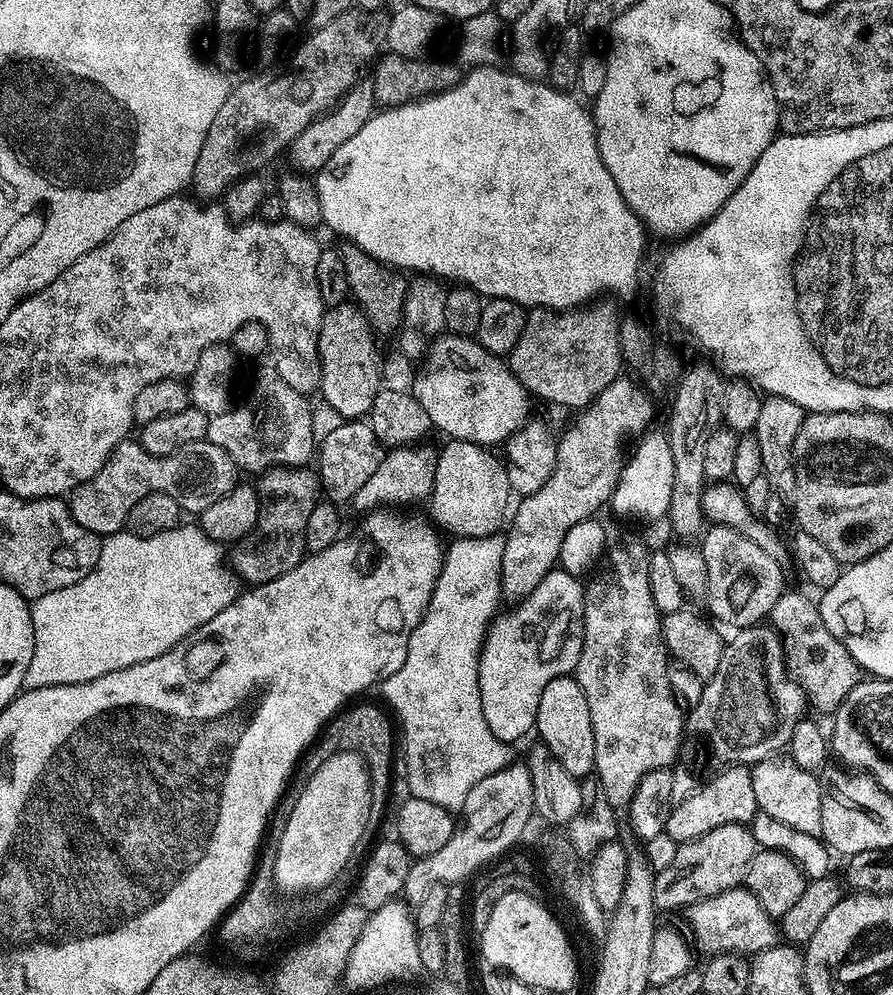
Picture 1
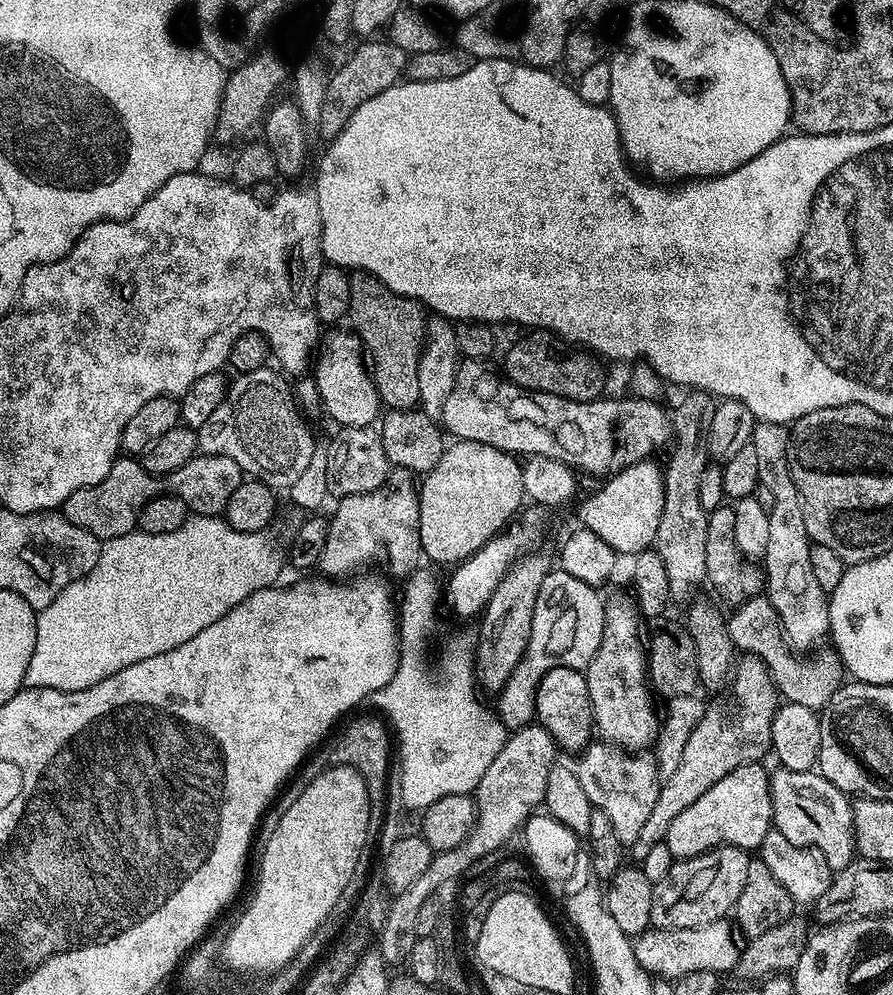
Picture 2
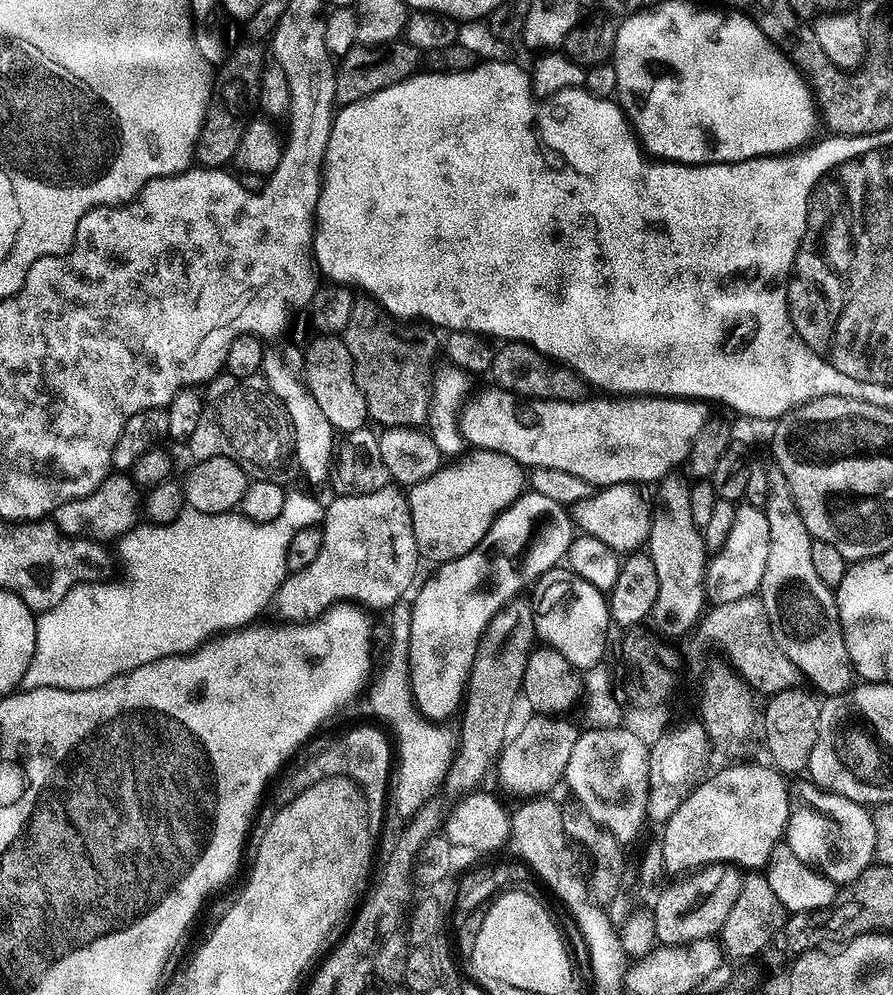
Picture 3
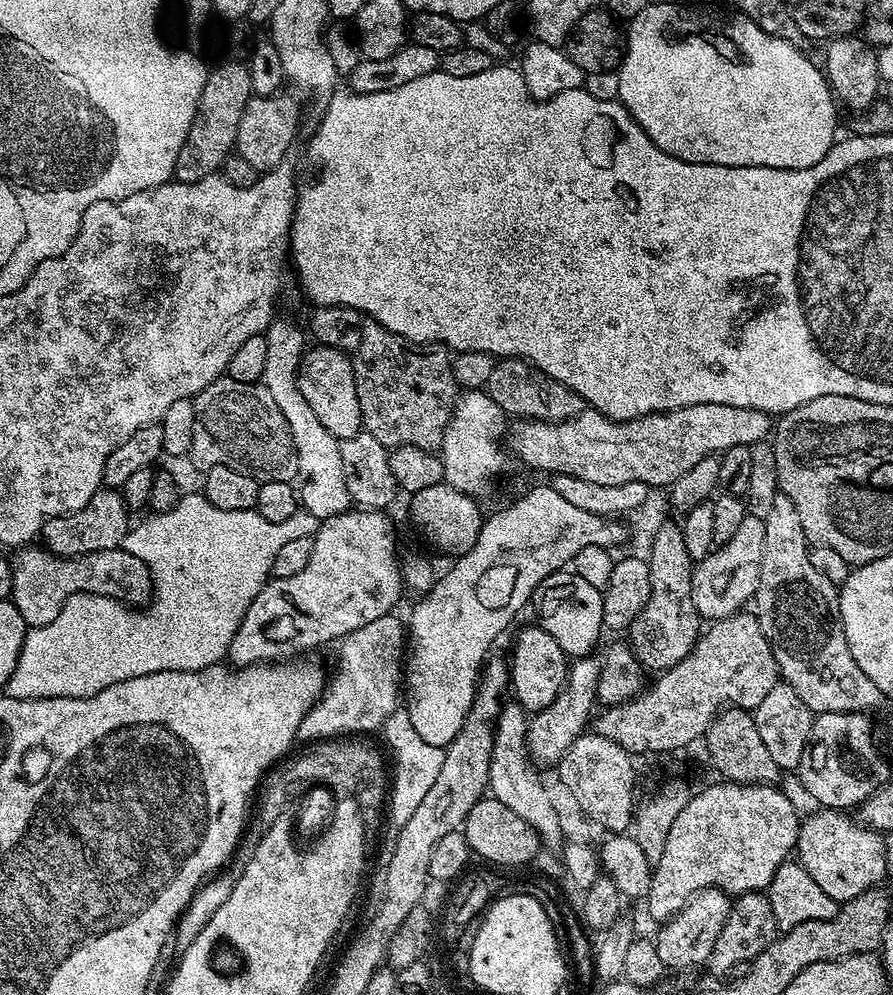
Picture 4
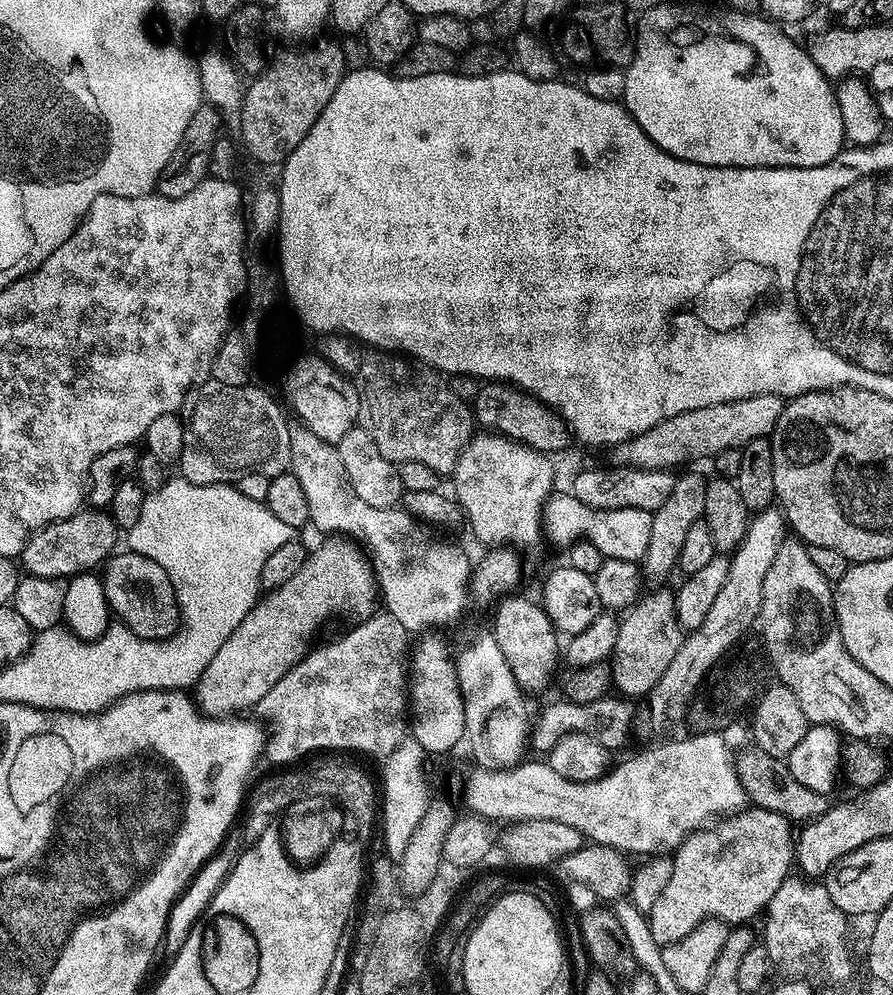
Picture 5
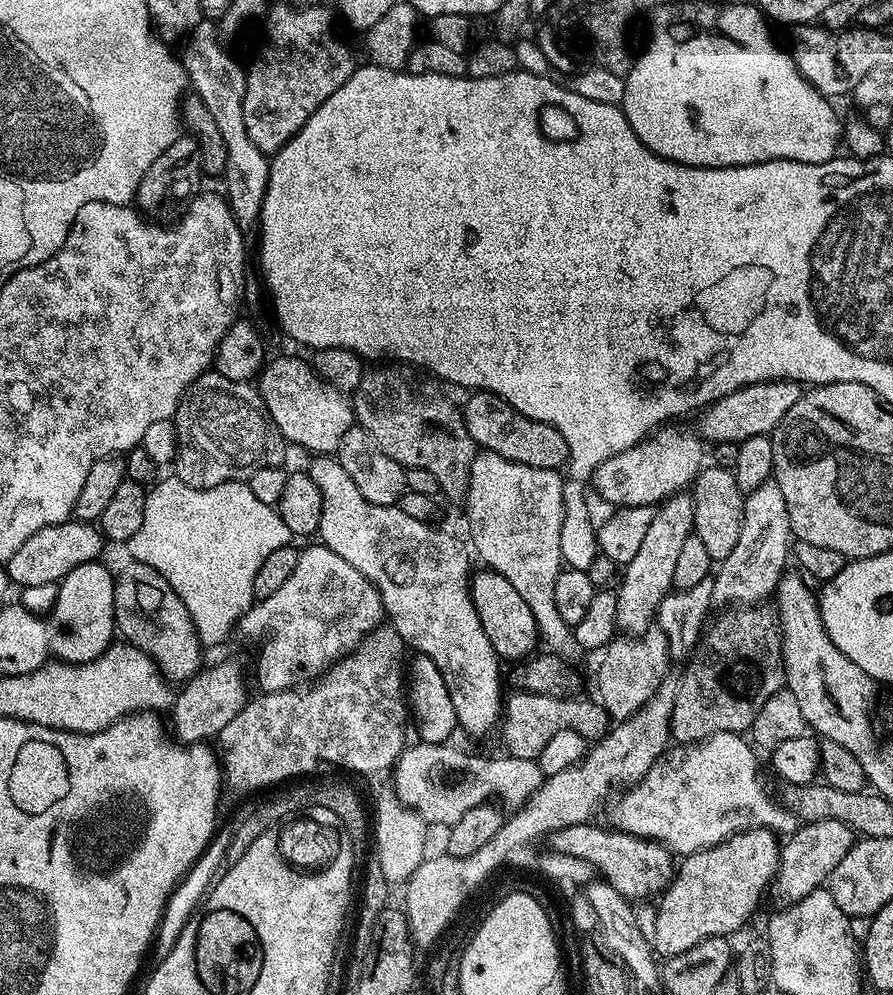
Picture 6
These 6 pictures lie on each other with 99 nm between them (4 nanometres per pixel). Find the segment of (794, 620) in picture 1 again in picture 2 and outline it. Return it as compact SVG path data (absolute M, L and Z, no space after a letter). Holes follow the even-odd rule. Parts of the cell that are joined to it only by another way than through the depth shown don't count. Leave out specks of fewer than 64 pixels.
M761 594L735 609L733 616L727 617L728 633L733 645L741 653L753 654L768 667L777 693L789 704L805 704L807 708L823 709L830 698L846 680L846 669L835 650L820 652L817 656L795 656L776 616L774 606L767 595Z

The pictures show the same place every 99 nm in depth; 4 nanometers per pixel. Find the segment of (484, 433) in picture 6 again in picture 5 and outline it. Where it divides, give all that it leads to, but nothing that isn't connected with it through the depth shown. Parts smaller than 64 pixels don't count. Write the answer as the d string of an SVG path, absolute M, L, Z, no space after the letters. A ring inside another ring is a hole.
M509 382L481 383L474 401L474 416L477 421L490 424L491 429L497 430L501 435L509 436L511 440L530 446L534 450L545 454L560 452L570 440L568 421L550 404L543 404L537 396L517 388Z

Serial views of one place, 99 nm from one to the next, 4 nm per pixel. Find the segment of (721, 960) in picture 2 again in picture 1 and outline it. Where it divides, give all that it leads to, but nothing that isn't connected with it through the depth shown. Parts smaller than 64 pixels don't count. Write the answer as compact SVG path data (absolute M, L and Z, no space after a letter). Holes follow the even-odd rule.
M746 886L731 888L717 896L706 896L697 904L689 904L686 915L695 951L705 952L705 957L708 958L729 954L755 954L774 948L778 943L777 921L762 910L762 904Z

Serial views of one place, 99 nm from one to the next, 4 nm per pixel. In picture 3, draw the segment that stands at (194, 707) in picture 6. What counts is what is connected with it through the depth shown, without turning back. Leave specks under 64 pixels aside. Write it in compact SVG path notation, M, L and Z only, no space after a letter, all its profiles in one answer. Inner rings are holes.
M389 482L385 488L374 490L370 494L357 496L333 495L332 501L327 501L322 525L322 551L318 558L306 566L306 570L289 572L282 586L276 591L274 601L283 619L288 622L307 622L320 616L333 604L351 602L365 609L391 609L392 605L401 599L400 596L412 583L415 585L416 571L422 566L418 546L415 545L414 526L411 524L411 512L408 497L403 487Z

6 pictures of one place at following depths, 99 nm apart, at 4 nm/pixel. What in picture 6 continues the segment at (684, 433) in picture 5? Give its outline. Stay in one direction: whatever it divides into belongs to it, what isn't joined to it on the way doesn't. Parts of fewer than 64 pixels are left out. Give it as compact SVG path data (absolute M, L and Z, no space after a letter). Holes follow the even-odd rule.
M766 380L739 388L726 394L716 403L707 405L699 413L699 416L701 415L699 435L705 441L712 440L713 445L740 445L755 435L767 436L780 425L786 410L790 410L790 406L794 406L794 402L798 402L801 395L801 385L795 380Z

